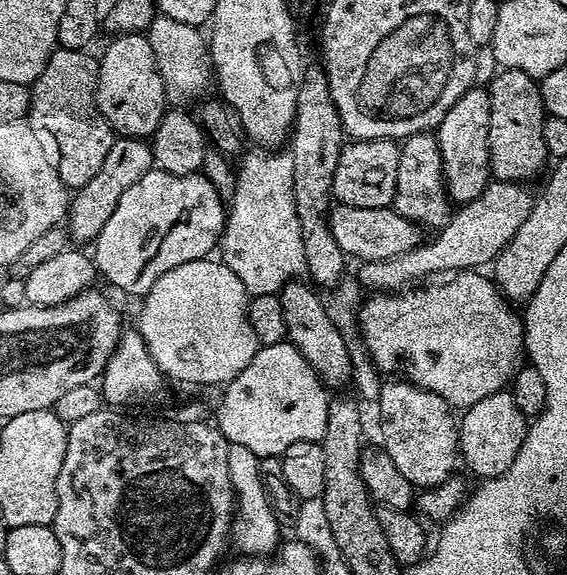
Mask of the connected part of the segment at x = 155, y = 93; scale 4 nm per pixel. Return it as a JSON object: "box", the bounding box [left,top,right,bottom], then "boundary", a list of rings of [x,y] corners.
{"box":[96,33,168,139],"boundary":[[[118,33],[98,59],[98,89],[96,98],[103,117],[119,136],[146,139],[153,136],[162,114],[168,109],[164,81],[158,72],[154,50],[142,33]]]}

